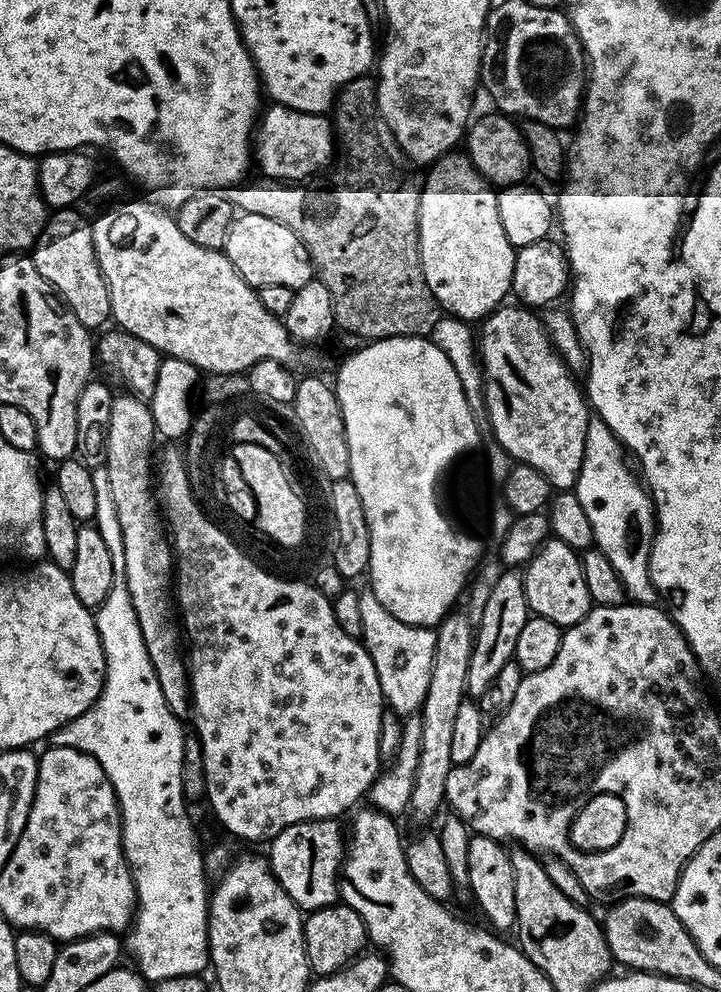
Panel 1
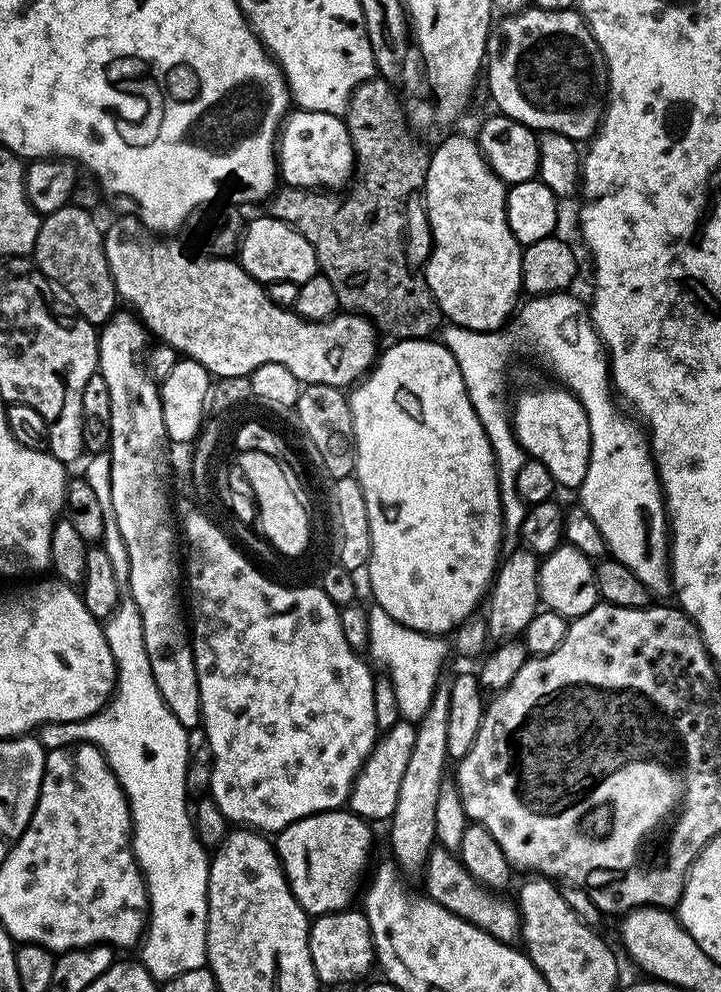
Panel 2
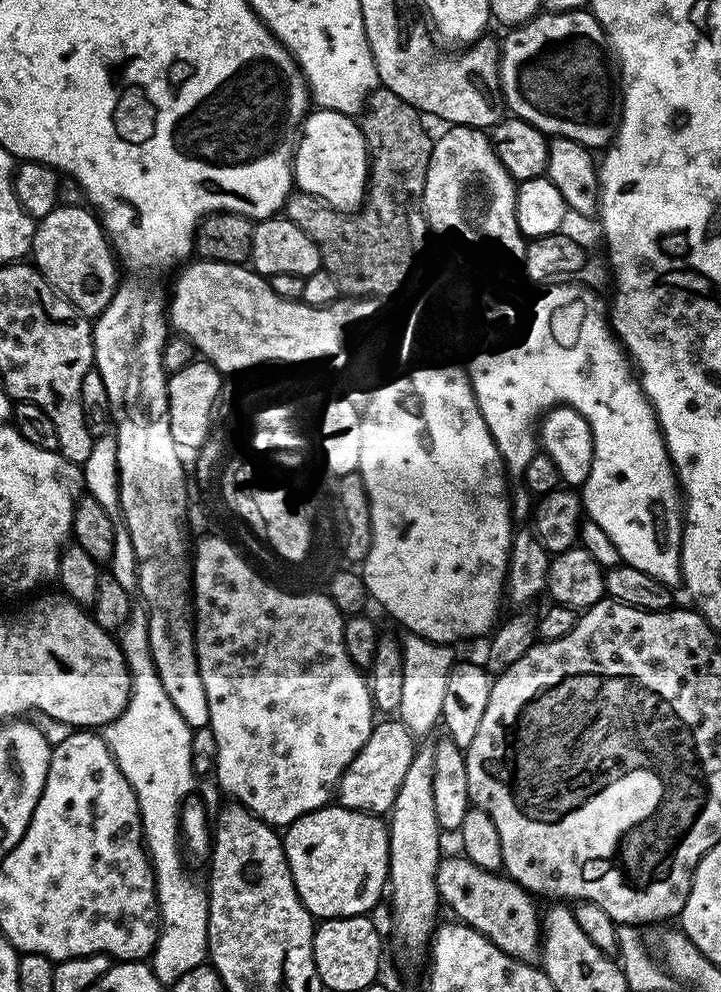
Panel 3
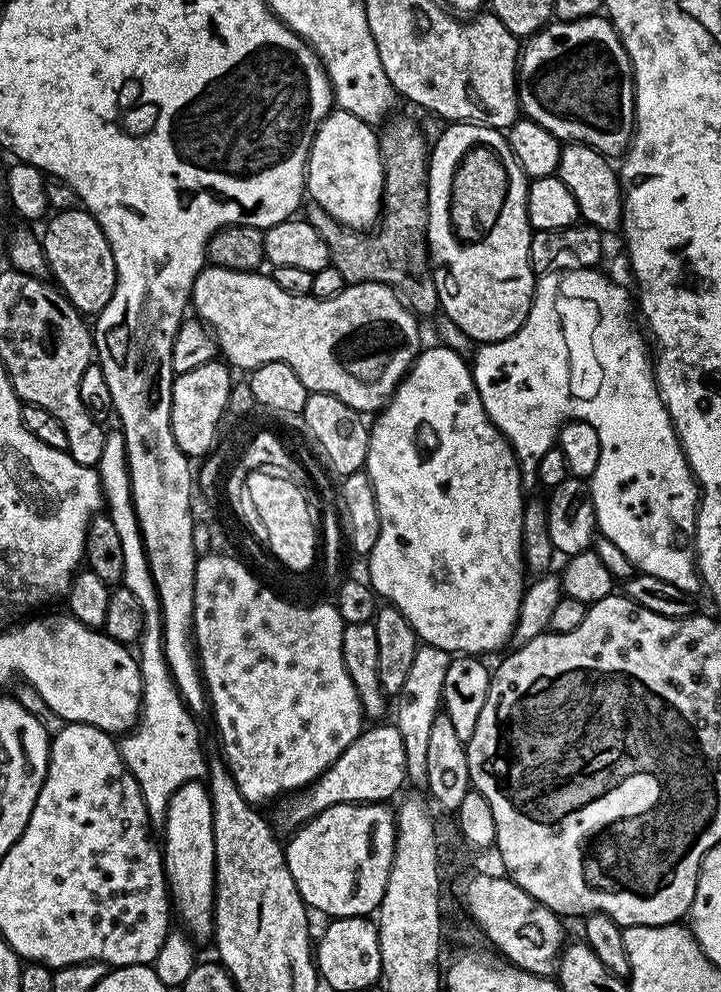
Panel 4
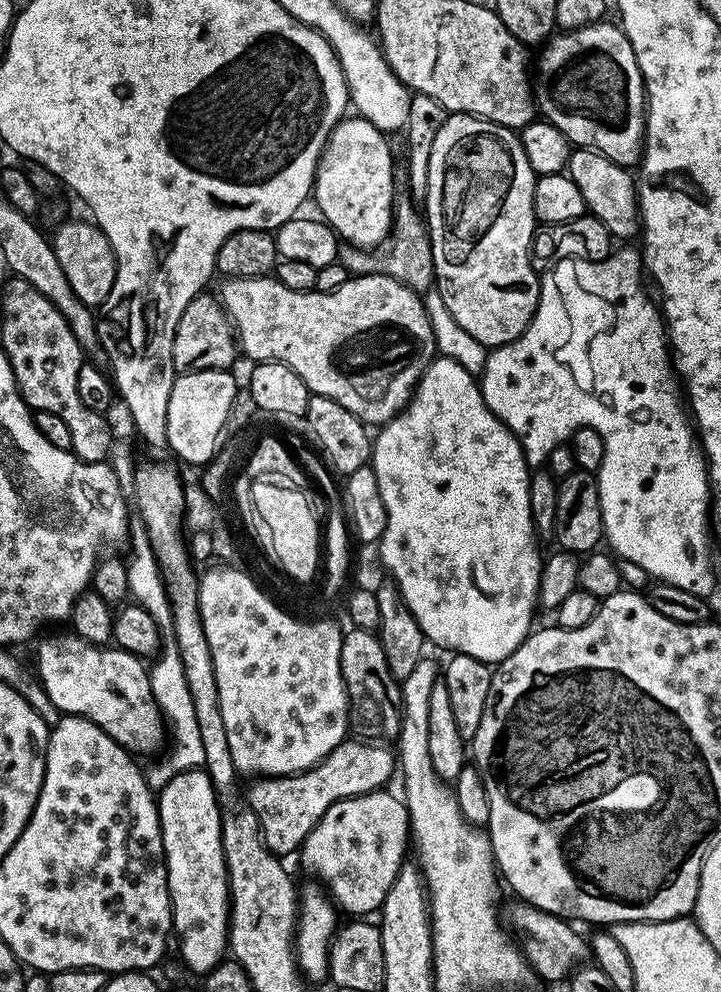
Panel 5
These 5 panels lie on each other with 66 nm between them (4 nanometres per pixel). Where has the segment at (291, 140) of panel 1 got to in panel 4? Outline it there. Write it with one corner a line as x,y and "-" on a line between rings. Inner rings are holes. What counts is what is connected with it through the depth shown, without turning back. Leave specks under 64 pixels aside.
329,112
316,127
316,137
312,139
306,169
306,192
311,203
326,210
326,214
347,228
371,229
382,215
384,198
384,167
377,129
349,112

